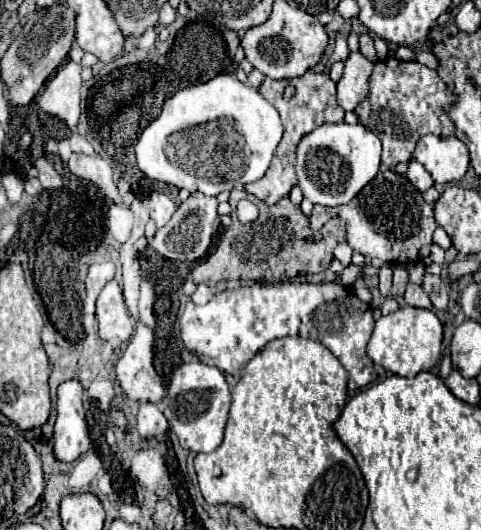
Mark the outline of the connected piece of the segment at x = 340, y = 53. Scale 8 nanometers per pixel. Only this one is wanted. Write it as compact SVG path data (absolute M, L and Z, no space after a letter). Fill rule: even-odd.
M338 35L338 37L336 37L334 53L332 53L332 57L330 57L330 63L334 63L334 61L346 61L348 53L350 53L350 49L348 49L348 45L346 45L346 37L344 37L344 35Z

